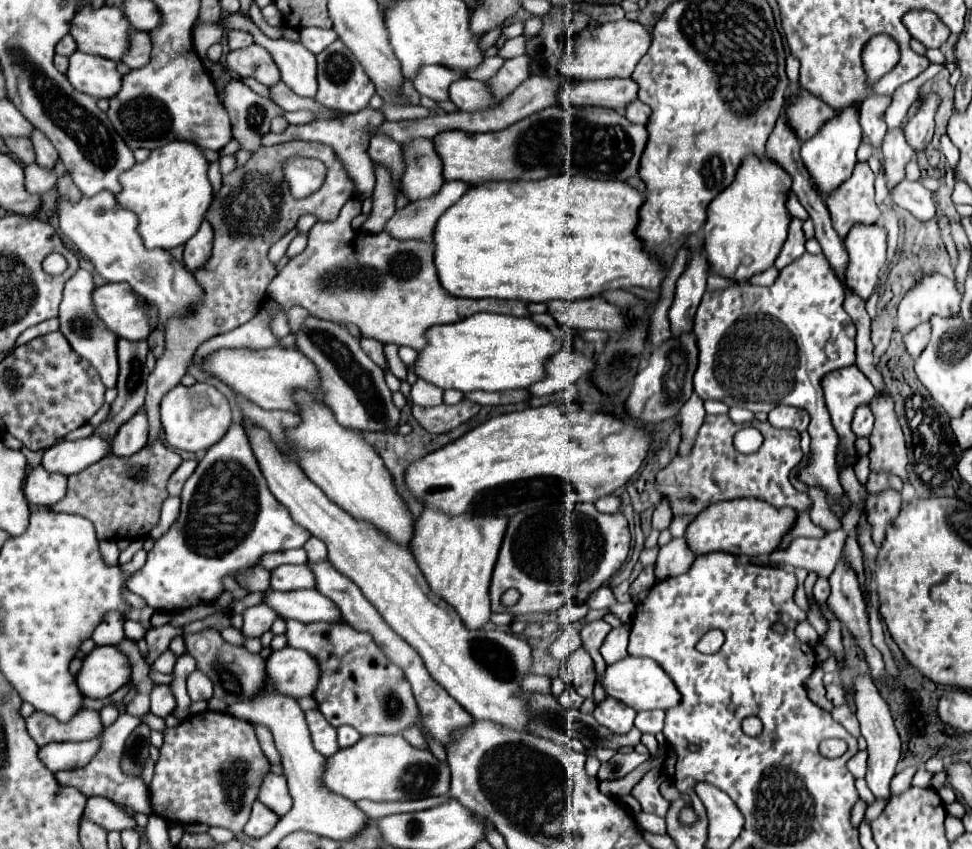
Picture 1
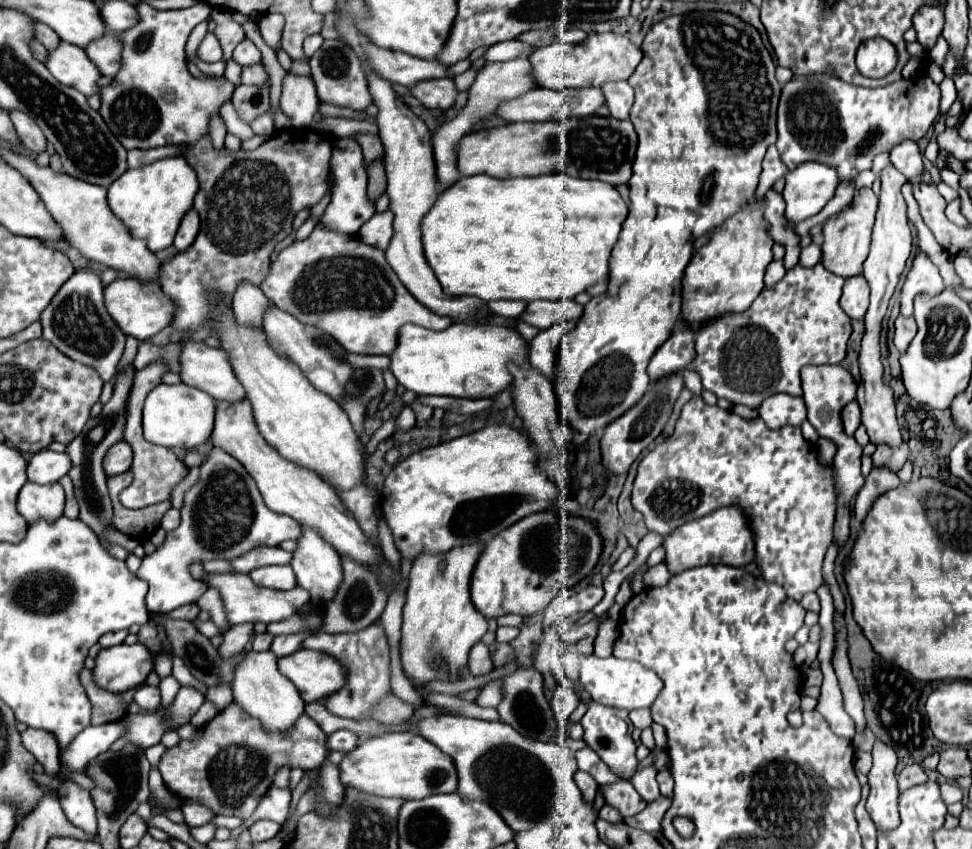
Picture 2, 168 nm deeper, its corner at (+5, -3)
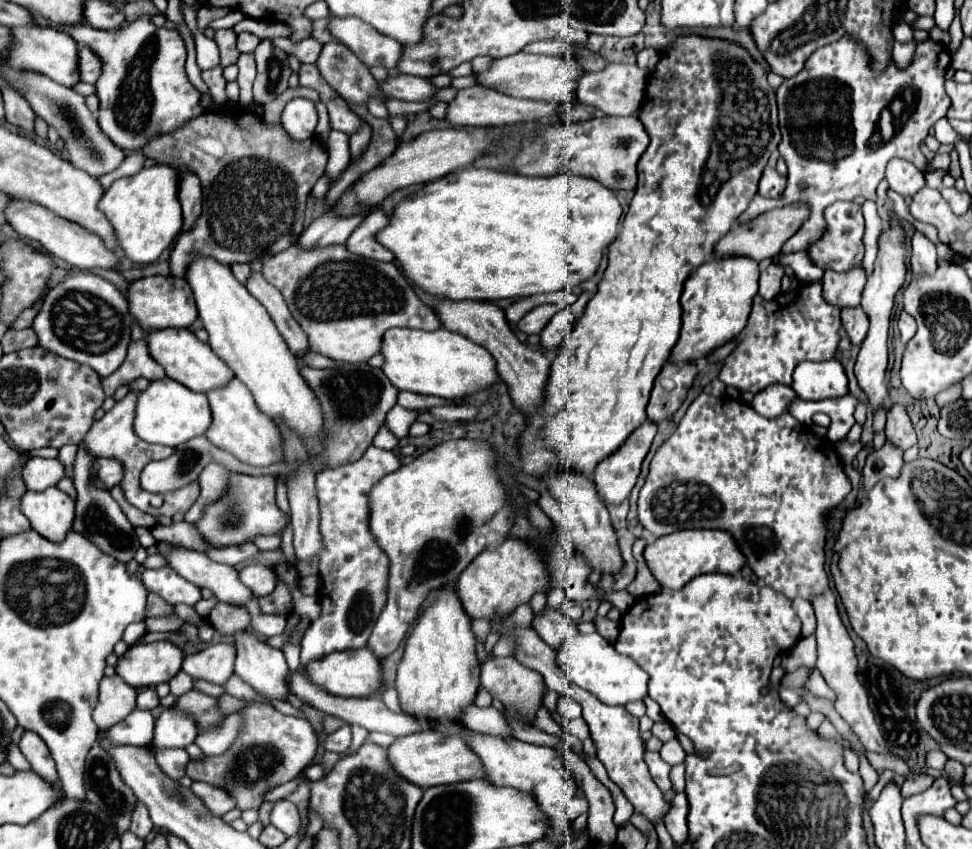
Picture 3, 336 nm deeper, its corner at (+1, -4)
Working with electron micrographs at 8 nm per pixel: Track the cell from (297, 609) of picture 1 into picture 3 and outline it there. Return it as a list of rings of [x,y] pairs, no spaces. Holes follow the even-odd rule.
[[[157,541],[155,549],[157,549],[159,555],[163,555],[167,559],[169,567],[173,567],[181,577],[185,577],[187,581],[191,581],[199,587],[211,589],[213,595],[223,603],[229,603],[229,605],[235,605],[235,607],[245,607],[245,603],[253,597],[253,593],[249,593],[249,589],[245,589],[245,585],[241,585],[239,573],[233,567],[215,563],[205,553],[197,553],[197,551],[183,549],[183,547],[173,547],[171,543],[165,543],[165,541]]]

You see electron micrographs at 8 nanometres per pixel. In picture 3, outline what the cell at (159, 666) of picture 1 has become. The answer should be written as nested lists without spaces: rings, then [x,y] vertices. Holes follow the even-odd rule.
[[[179,671],[177,677],[173,677],[173,679],[169,681],[169,687],[171,687],[171,695],[179,697],[179,695],[187,693],[189,689],[193,689],[193,679],[191,679],[185,671]]]

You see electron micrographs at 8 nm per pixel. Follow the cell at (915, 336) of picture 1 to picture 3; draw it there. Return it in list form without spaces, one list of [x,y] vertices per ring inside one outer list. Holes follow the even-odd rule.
[[[901,311],[897,325],[899,325],[899,331],[901,331],[901,343],[907,343],[907,341],[913,337],[915,329],[917,329],[913,317],[909,317],[905,311]]]

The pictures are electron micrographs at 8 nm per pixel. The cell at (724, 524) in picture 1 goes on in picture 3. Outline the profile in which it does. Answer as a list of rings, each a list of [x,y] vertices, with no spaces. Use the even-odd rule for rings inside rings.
[[[683,529],[681,533],[671,533],[649,543],[643,551],[643,559],[663,589],[681,589],[687,581],[703,573],[725,573],[735,575],[745,565],[745,557],[737,549],[733,537],[727,533],[717,533],[715,529]]]

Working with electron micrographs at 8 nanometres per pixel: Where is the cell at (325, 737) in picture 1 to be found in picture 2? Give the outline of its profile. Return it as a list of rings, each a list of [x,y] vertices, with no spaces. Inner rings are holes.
[[[229,704],[211,722],[199,728],[197,736],[167,748],[159,762],[159,772],[175,796],[203,804],[213,814],[247,820],[271,786],[275,768],[283,764],[303,770],[319,768],[327,754],[327,734],[307,714],[297,720],[289,736],[265,736],[257,720],[245,716],[237,704]]]

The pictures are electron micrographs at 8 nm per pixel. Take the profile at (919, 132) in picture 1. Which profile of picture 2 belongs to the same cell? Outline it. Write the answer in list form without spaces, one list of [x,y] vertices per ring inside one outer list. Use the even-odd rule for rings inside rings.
[[[903,140],[891,150],[889,160],[899,168],[909,180],[923,172],[923,156],[919,150],[919,144],[915,140]]]

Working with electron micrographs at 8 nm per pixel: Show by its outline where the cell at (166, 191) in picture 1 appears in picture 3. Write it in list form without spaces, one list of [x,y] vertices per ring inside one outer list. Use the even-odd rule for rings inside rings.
[[[153,165],[137,175],[121,177],[105,191],[99,209],[113,225],[123,253],[137,263],[155,261],[181,233],[181,205],[177,205],[177,171],[169,165]]]

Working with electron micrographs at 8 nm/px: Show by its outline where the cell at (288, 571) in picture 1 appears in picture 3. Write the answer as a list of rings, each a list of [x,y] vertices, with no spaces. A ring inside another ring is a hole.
[[[249,565],[243,571],[239,571],[239,579],[245,587],[249,587],[253,591],[255,597],[265,597],[269,593],[273,593],[275,583],[277,583],[277,575],[271,567],[265,565]]]

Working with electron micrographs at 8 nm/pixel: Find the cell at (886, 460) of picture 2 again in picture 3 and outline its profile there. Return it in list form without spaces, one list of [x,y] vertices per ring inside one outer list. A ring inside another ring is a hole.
[[[893,405],[889,409],[885,433],[887,433],[887,439],[895,441],[895,445],[901,445],[901,449],[909,449],[911,445],[917,443],[917,435],[913,431],[911,419],[903,405]]]

